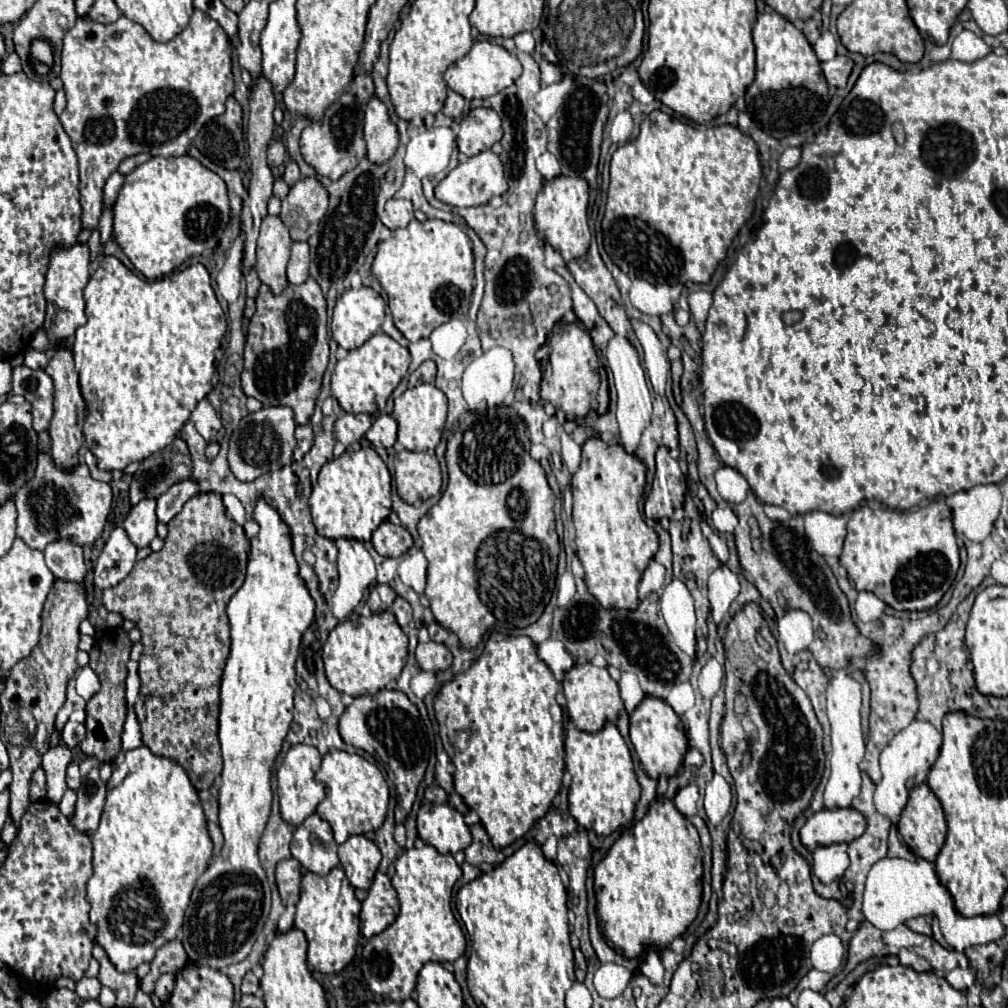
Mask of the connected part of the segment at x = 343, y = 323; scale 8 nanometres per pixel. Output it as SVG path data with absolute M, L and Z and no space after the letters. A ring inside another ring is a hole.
M371 287L347 289L335 303L331 317L333 339L343 349L361 347L381 329L385 319L385 301Z

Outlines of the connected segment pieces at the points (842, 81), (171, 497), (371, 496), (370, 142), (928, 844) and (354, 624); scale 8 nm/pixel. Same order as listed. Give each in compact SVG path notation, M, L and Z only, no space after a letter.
M837 55L835 59L823 63L823 73L827 77L827 83L833 87L845 87L851 69L853 69L853 61L843 55Z
M187 479L185 483L175 483L165 495L157 499L157 521L169 523L169 519L173 519L173 515L177 515L177 511L181 511L181 507L193 495L197 495L197 483L193 483L191 479Z
M363 447L363 449L359 449L351 455L343 453L341 457L335 457L331 461L327 461L319 471L317 485L312 487L309 507L313 525L315 525L315 529L321 537L329 537L329 539L353 537L353 539L369 541L371 533L391 513L391 475L387 471L387 465L381 461L381 457L371 447Z
M375 95L369 99L365 109L365 141L367 157L373 163L389 161L399 145L399 131L389 117L389 111Z
M921 783L919 787L913 787L909 791L909 801L901 813L899 819L899 835L905 841L905 845L909 847L909 851L921 859L927 861L935 861L943 843L945 843L945 835L947 835L947 823L945 823L945 815L941 809L939 799L933 795L933 791L927 787L927 783Z
M389 609L381 611L381 613L373 613L369 617L353 615L345 623L339 623L329 633L329 639L323 645L323 663L325 663L327 679L337 691L347 693L351 697L357 697L357 695L363 695L363 693L373 695L373 693L381 691L383 687L387 687L389 681L397 679L401 669L405 667L405 663L407 663L407 635L403 633L395 615Z

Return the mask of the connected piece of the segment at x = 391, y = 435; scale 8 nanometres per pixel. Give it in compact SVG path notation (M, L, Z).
M377 415L373 419L373 425L371 429L365 433L365 437L369 439L369 443L373 447L393 447L395 441L397 441L397 421L391 417L391 415Z

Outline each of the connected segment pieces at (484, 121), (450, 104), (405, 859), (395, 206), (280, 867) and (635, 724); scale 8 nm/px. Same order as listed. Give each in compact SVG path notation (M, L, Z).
M491 107L471 109L461 121L461 153L473 157L491 149L503 135L501 119Z
M449 91L447 99L445 99L445 105L443 105L441 111L443 111L443 115L455 119L455 117L459 117L463 113L463 107L465 107L465 99L459 93Z
M433 845L403 849L395 859L391 883L397 891L401 911L393 925L375 935L363 949L363 975L369 989L393 1001L409 999L415 979L427 961L453 963L465 953L465 935L451 911L451 889L461 877L461 867L453 855L441 855Z
M389 199L385 203L385 213L381 217L383 225L389 229L407 227L413 219L413 205L407 199Z
M285 859L277 863L277 887L283 905L295 905L301 893L301 865L297 859Z
M645 697L643 703L631 713L631 743L639 755L645 773L651 779L675 777L689 749L683 723L675 715L675 711L663 699L653 699L653 697Z

